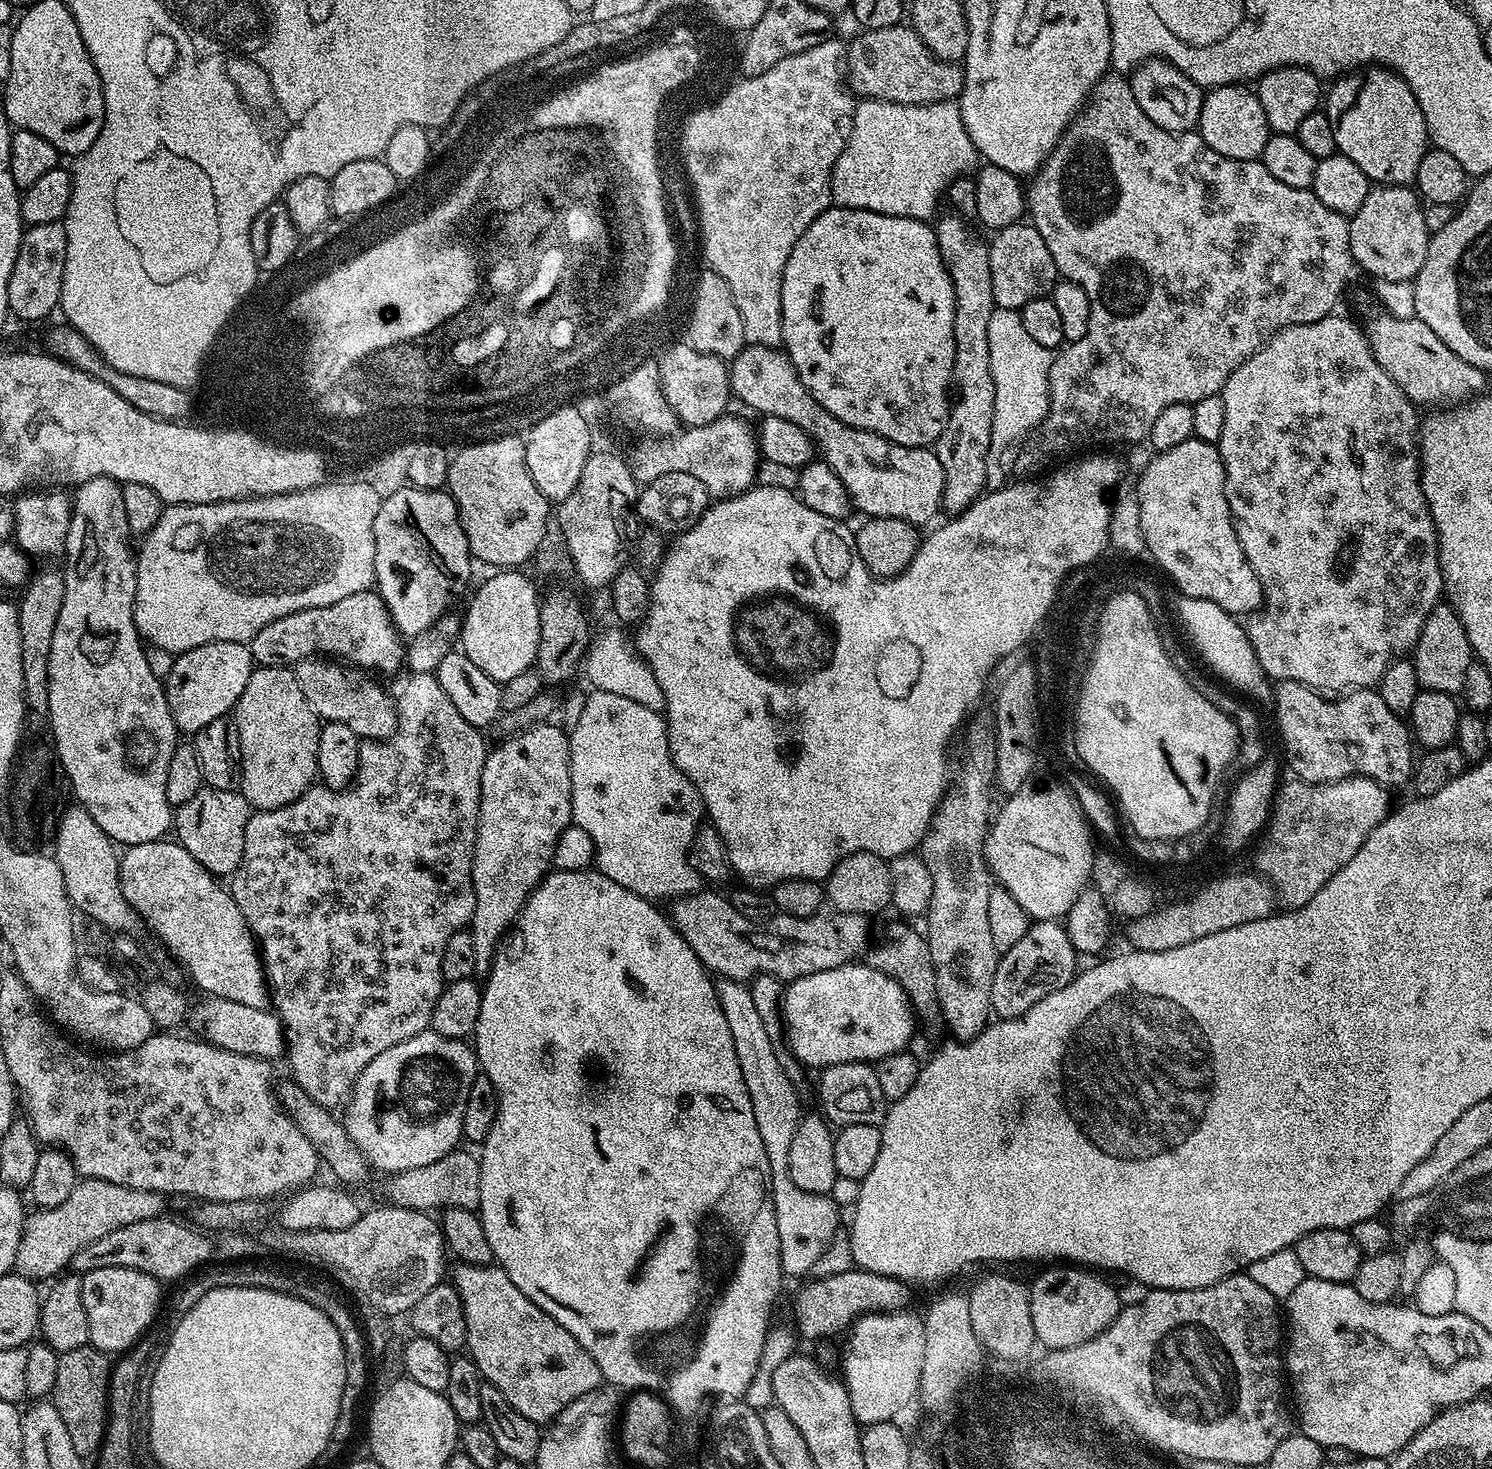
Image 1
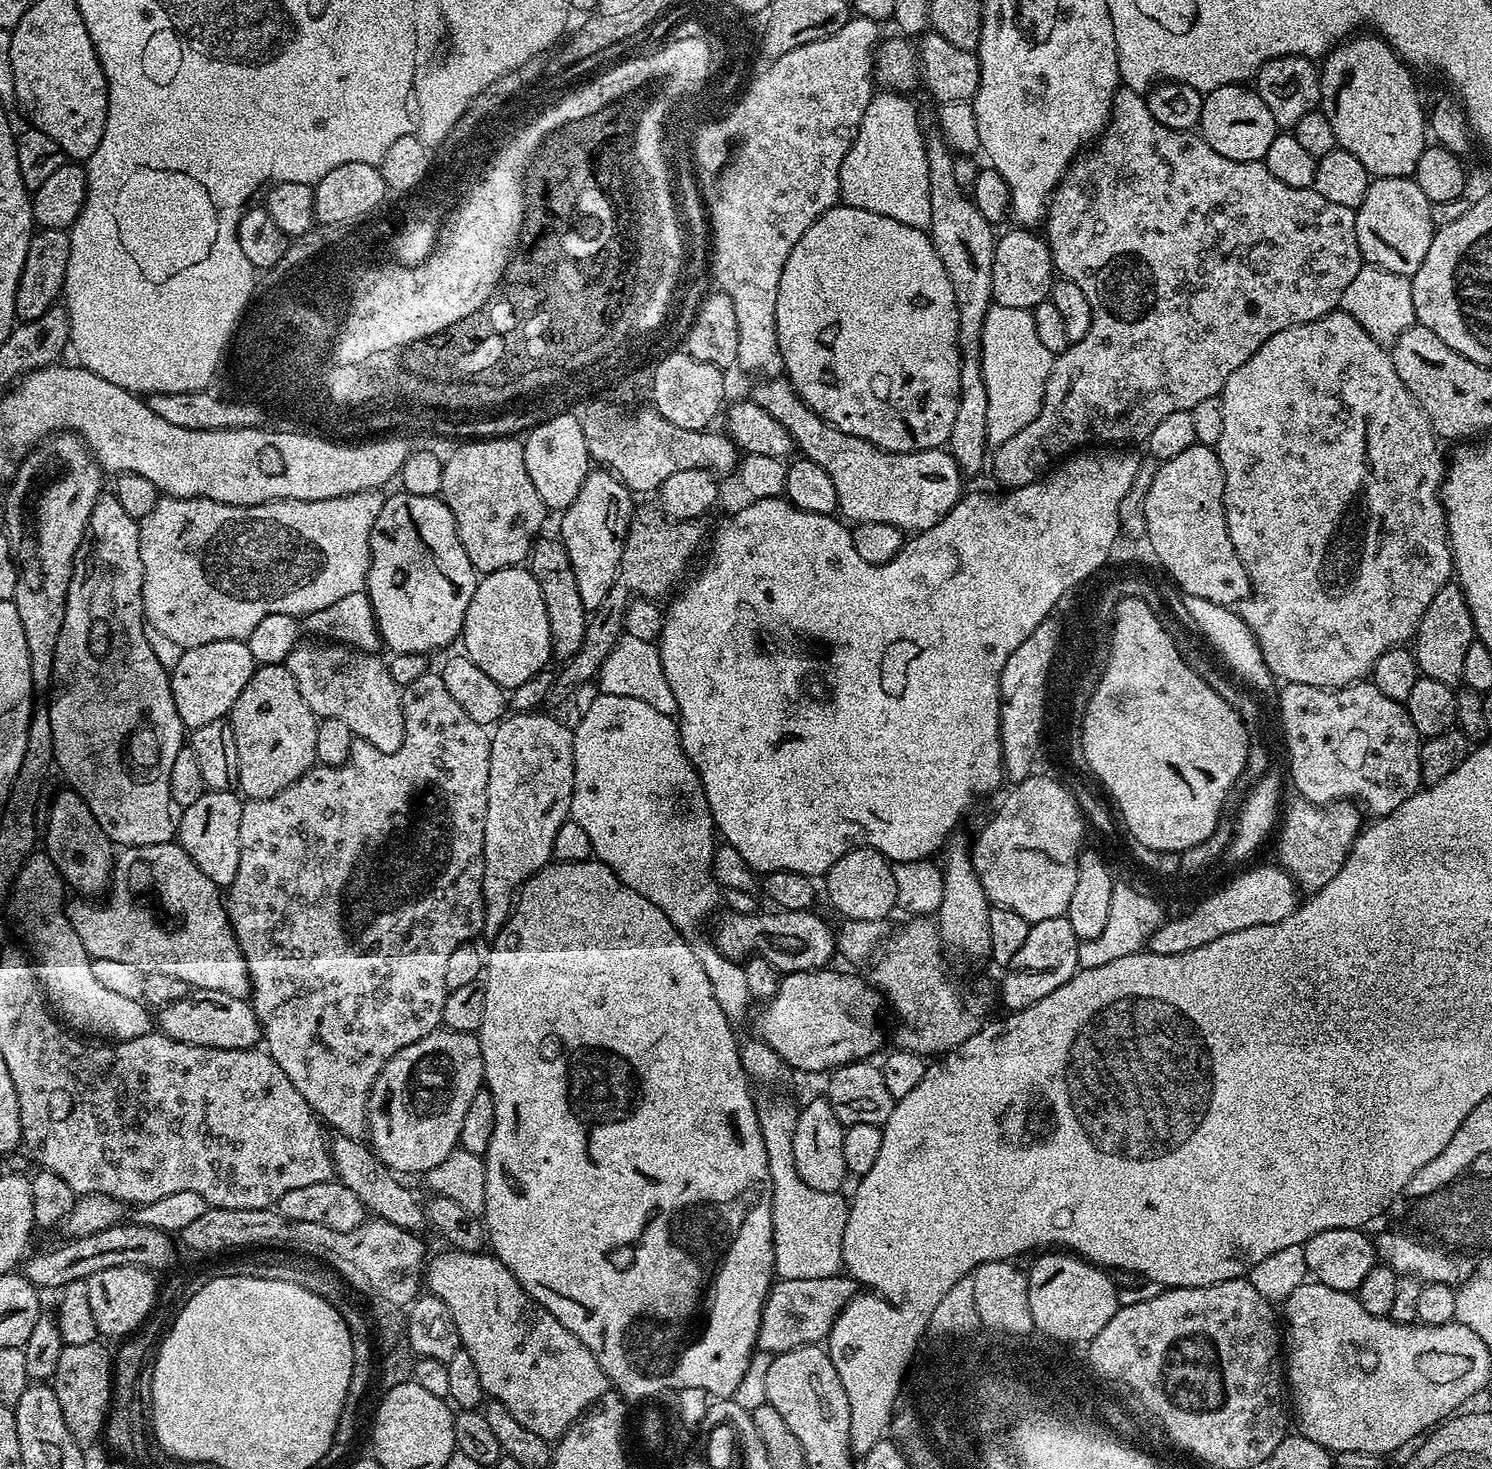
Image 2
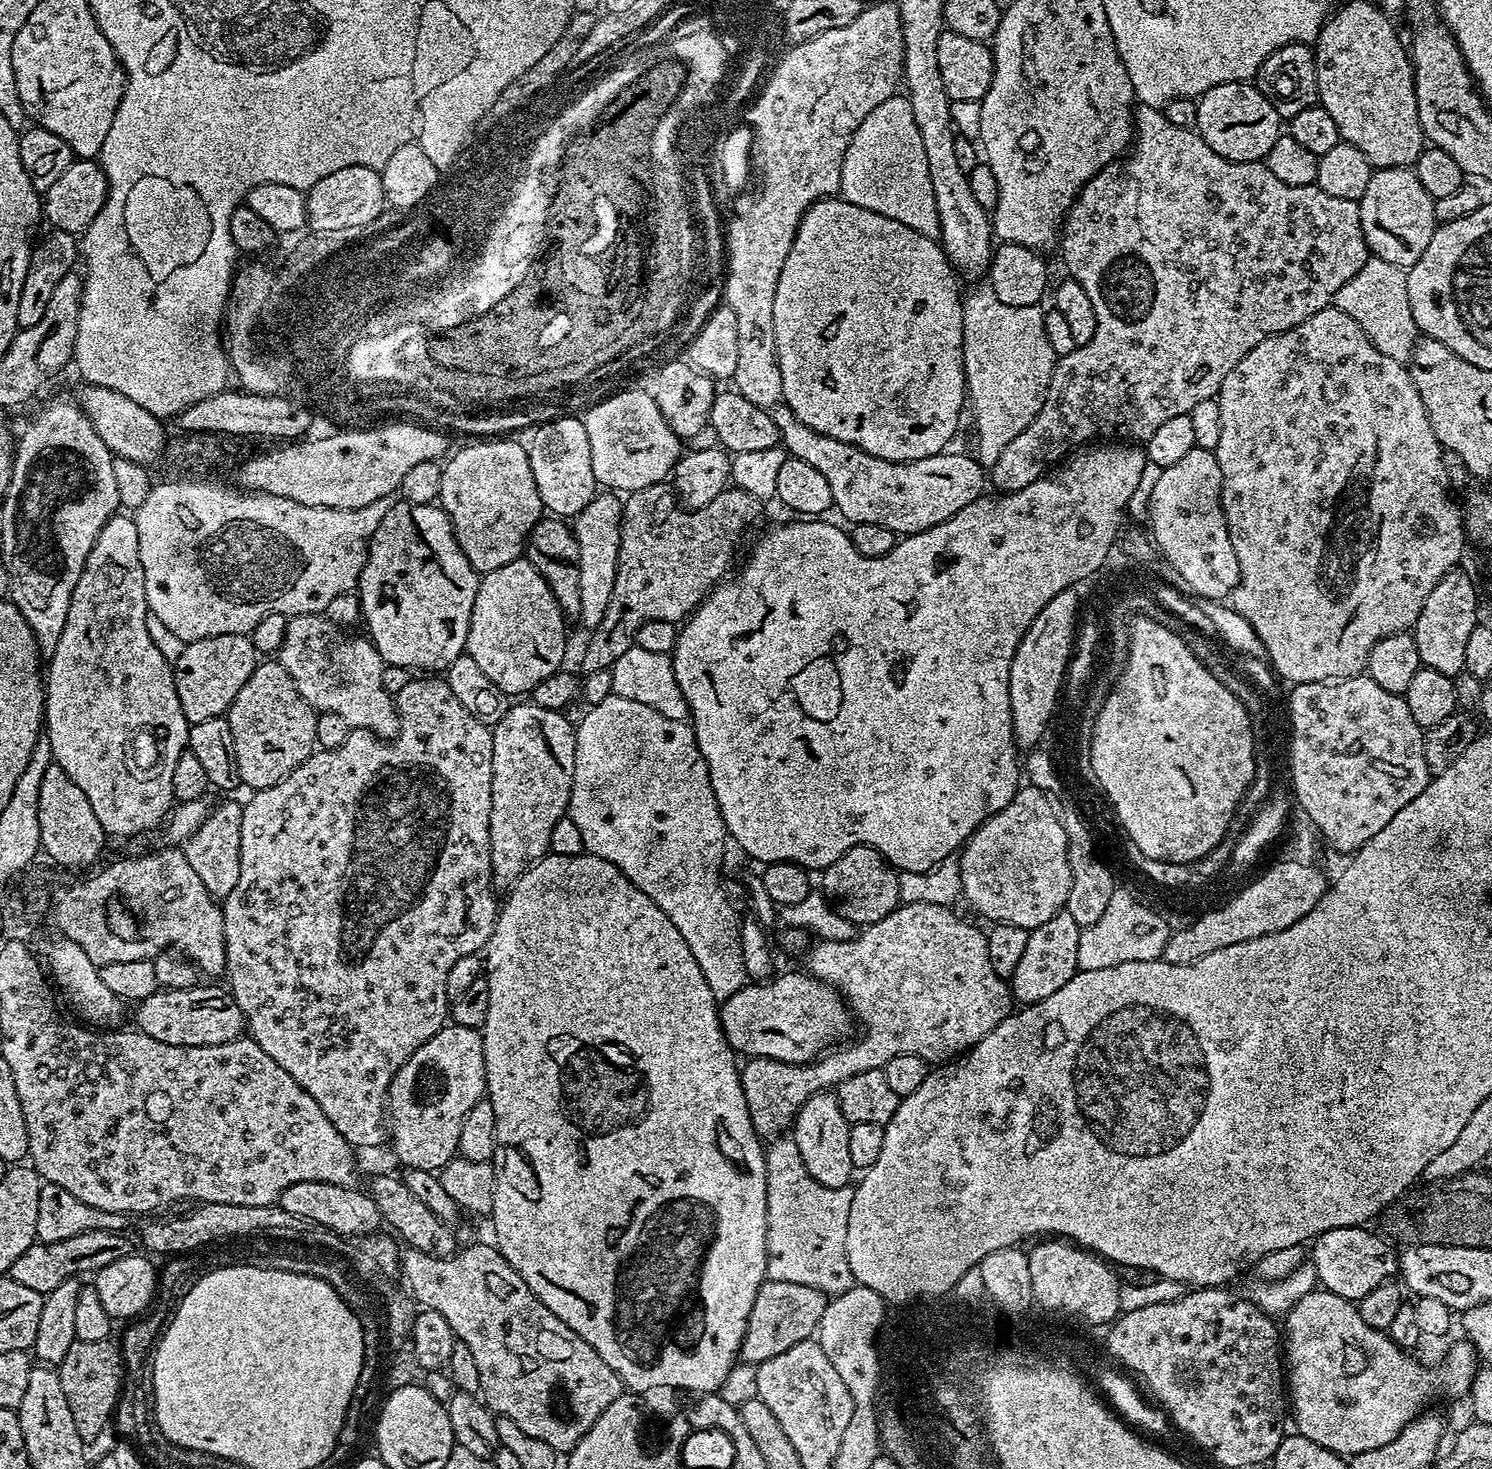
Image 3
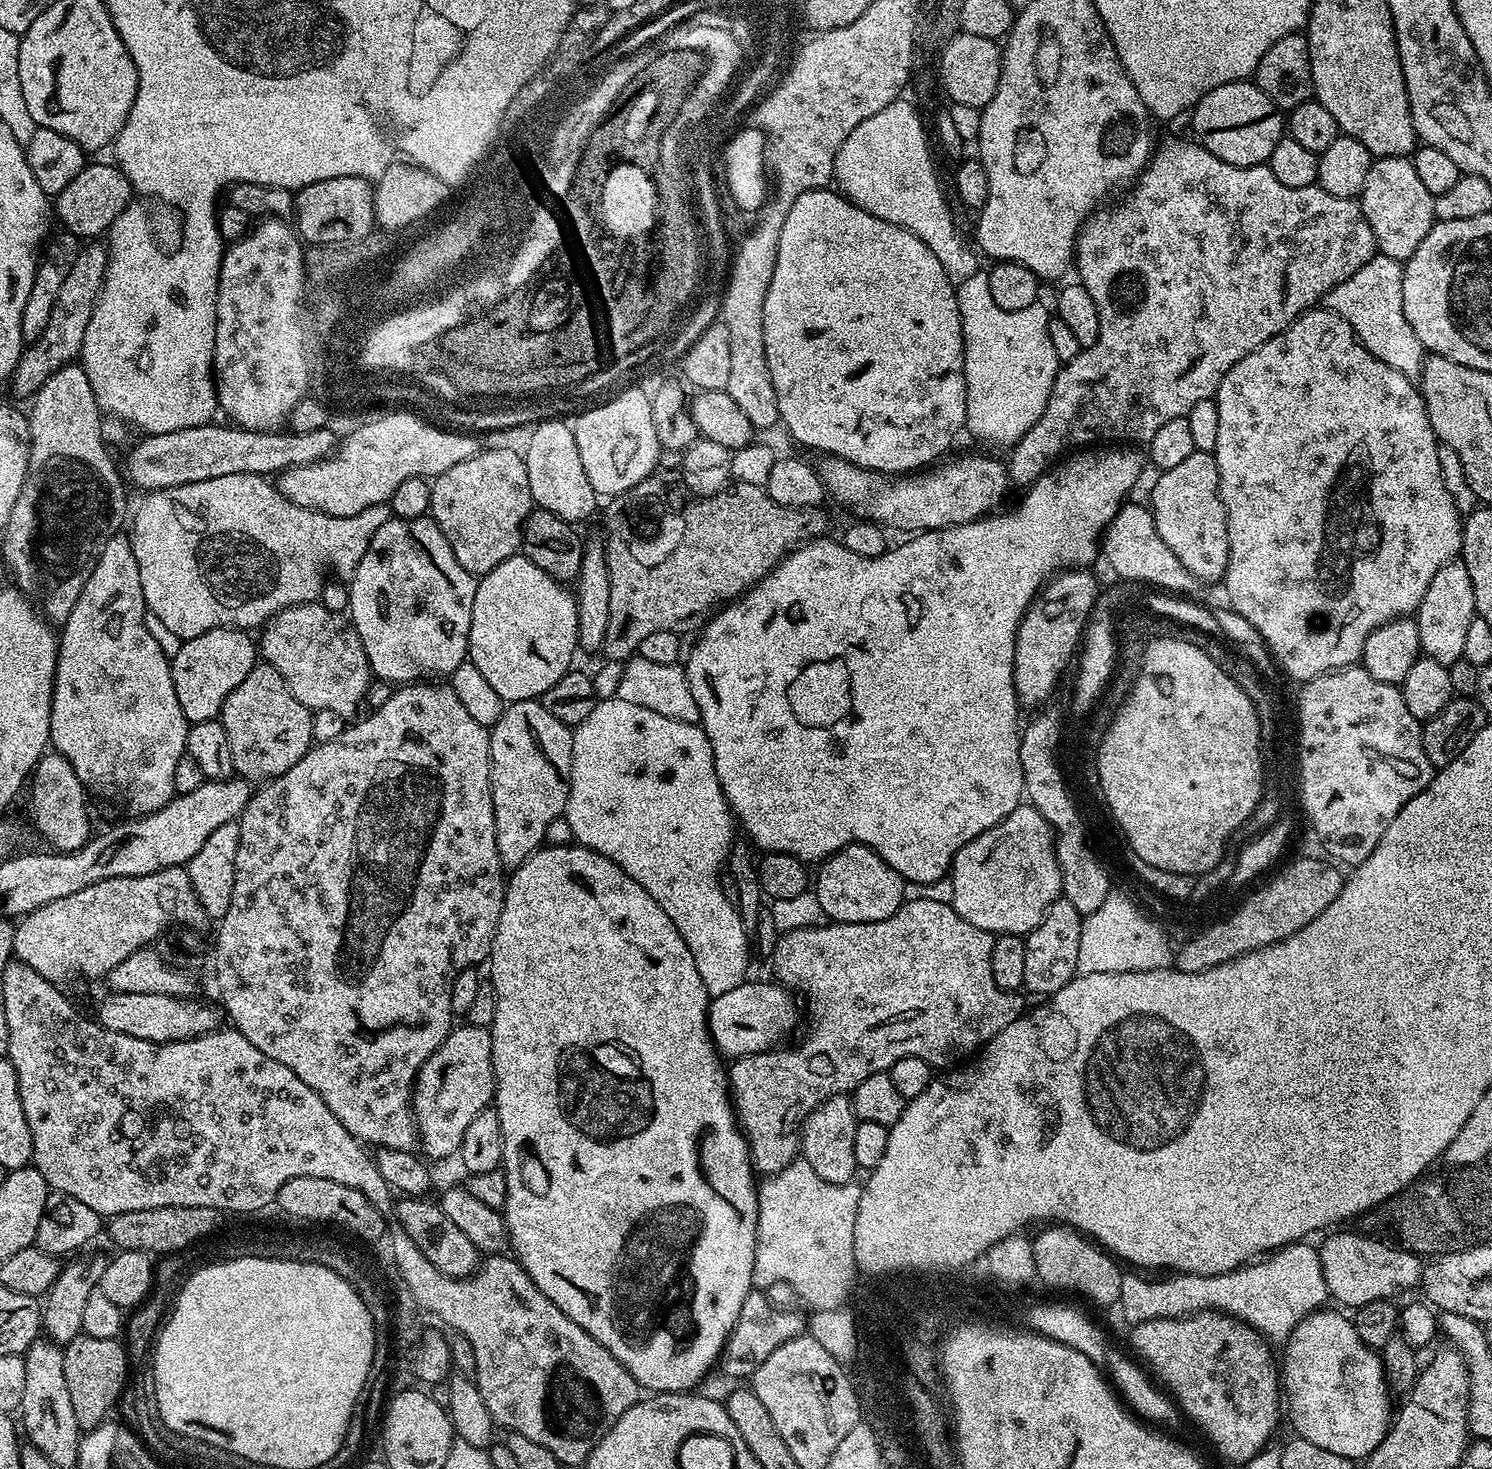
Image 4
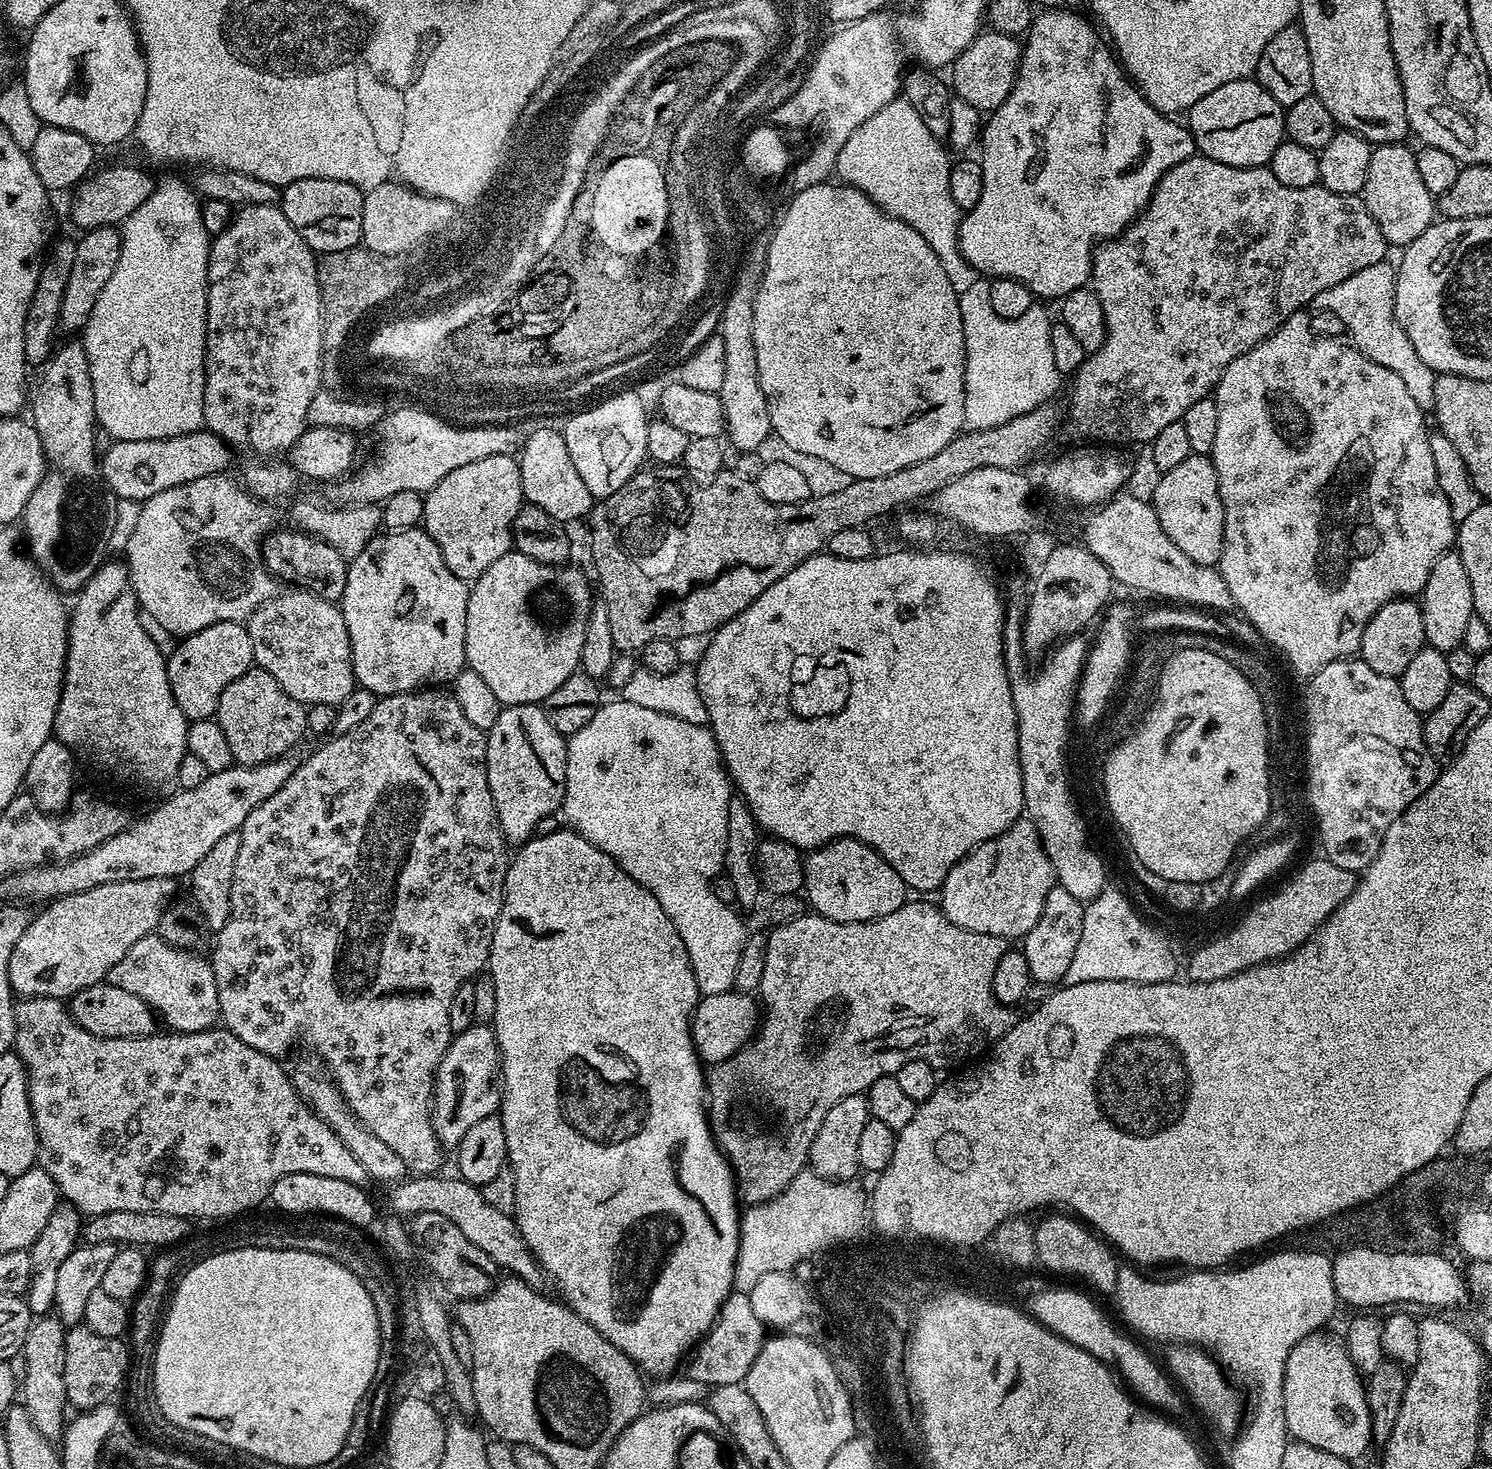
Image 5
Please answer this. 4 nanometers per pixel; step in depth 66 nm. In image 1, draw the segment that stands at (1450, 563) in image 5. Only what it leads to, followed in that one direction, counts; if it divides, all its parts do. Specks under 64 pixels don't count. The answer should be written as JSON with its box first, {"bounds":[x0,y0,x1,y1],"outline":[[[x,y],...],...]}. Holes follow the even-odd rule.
{"bounds":[1410,602,1474,696],"outline":[[[1441,602],[1434,606],[1422,626],[1410,659],[1418,674],[1421,689],[1438,690],[1451,696],[1463,693],[1466,670],[1474,663],[1474,646],[1468,637],[1468,630],[1462,626],[1460,614],[1452,609],[1451,603]]]}

